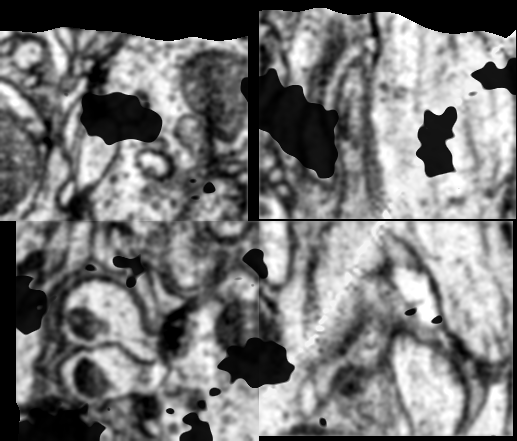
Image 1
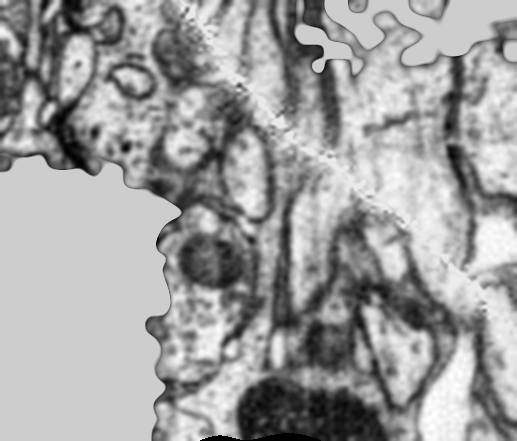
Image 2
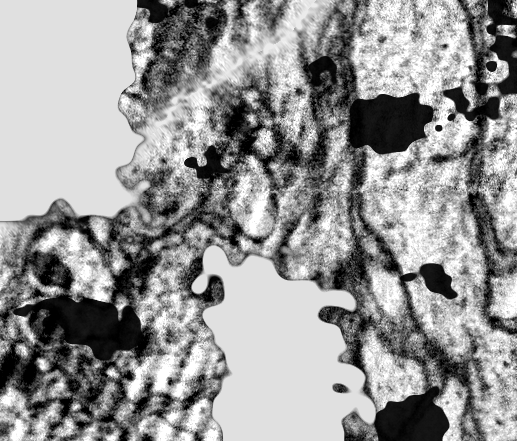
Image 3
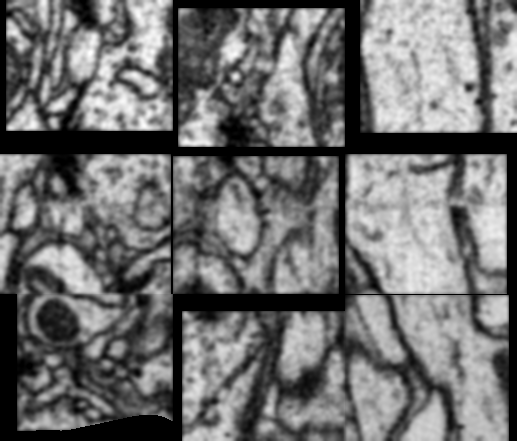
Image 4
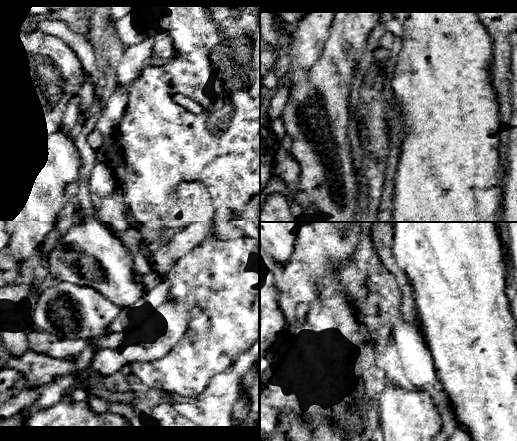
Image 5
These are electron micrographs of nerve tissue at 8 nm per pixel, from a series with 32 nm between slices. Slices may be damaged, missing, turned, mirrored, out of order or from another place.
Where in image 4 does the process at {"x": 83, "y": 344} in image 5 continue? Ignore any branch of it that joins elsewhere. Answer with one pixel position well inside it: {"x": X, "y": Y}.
{"x": 53, "y": 360}

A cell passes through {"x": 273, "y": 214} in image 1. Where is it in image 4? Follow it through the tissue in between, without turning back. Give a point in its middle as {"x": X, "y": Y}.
{"x": 238, "y": 224}

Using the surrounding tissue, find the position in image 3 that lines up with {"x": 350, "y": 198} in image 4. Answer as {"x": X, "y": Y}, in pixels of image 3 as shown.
{"x": 370, "y": 184}

